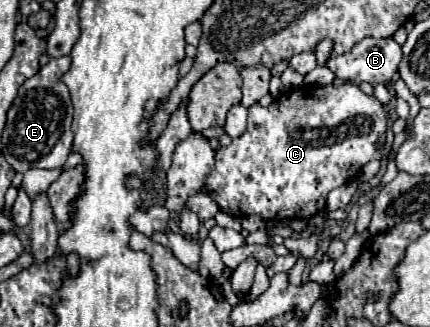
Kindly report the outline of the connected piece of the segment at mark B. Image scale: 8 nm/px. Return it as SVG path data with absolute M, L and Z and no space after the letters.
M366 36L358 44L352 46L352 50L330 56L326 60L326 68L330 68L336 78L346 80L348 84L362 84L370 82L376 84L388 84L392 76L398 70L398 64L402 60L402 50L394 42L394 38L372 38Z

